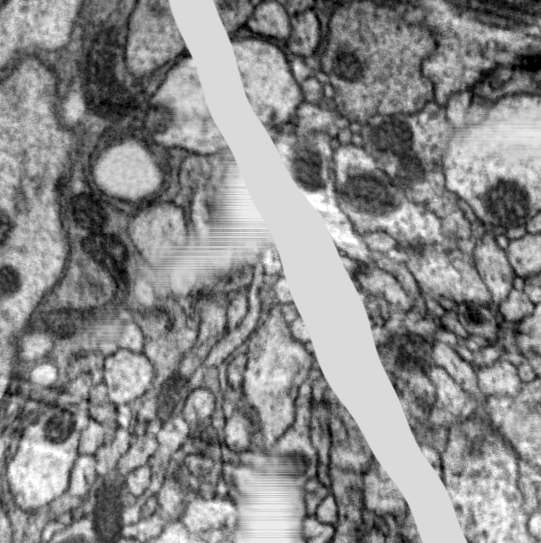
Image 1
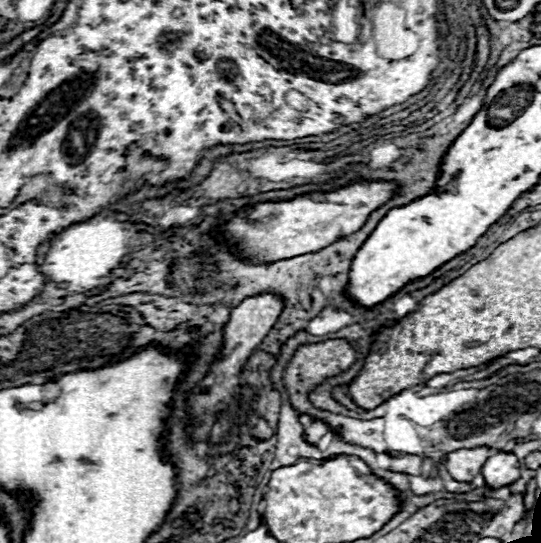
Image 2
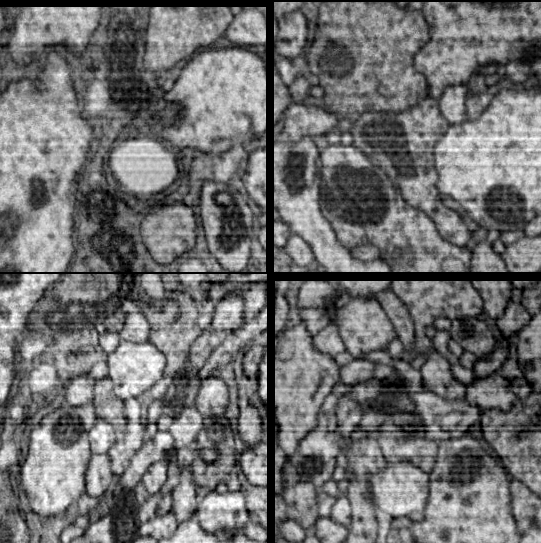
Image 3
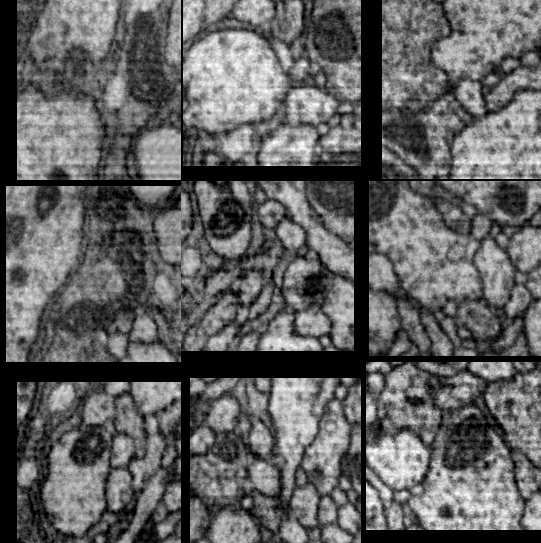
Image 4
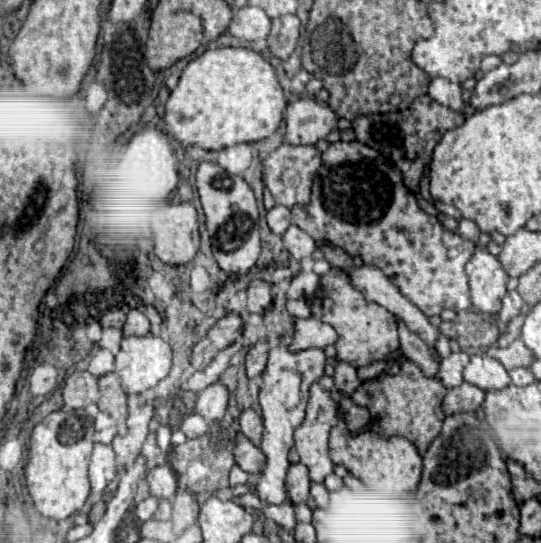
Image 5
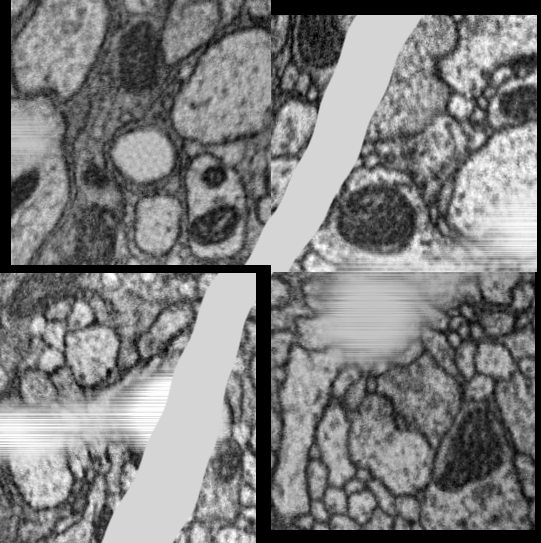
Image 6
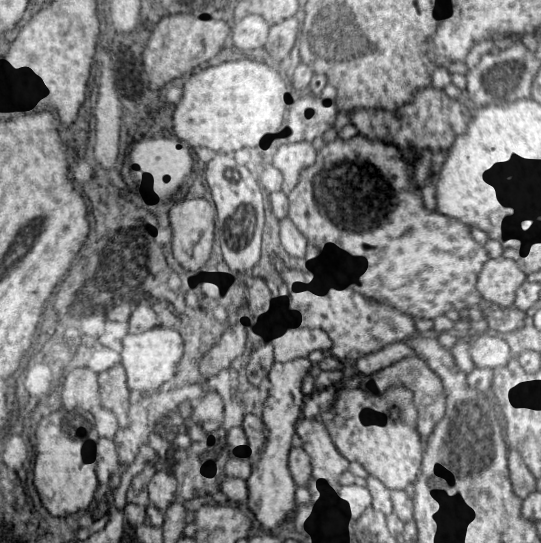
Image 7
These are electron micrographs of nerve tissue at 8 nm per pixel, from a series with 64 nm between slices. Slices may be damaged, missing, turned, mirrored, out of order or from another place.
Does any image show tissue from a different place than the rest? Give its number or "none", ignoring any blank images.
2

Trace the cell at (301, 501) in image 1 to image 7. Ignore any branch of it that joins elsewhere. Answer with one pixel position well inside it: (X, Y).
(299, 463)

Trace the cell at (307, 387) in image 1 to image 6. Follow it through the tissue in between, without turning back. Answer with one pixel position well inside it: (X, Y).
(333, 432)

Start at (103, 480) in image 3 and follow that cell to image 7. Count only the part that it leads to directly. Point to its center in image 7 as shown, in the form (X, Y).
(108, 462)

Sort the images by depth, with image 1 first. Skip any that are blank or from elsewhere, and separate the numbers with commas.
1, 3, 4, 5, 6, 7

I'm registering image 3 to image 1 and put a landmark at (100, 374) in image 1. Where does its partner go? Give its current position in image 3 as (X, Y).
(103, 371)

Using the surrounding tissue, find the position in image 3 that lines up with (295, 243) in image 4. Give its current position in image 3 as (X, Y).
(306, 255)

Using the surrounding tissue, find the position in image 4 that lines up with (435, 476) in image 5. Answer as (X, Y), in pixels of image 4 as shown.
(440, 462)

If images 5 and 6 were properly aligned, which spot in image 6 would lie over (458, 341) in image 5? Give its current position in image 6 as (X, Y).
(469, 332)

